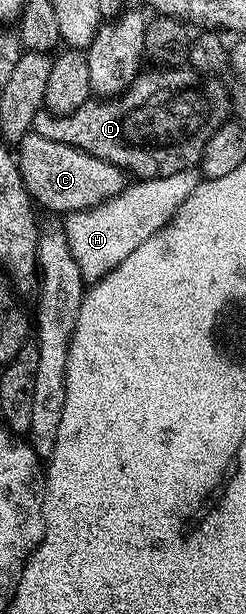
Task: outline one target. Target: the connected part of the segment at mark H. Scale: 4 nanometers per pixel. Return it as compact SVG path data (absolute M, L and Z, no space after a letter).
M196 170L171 173L171 177L137 179L130 182L115 197L103 201L86 211L71 211L64 216L65 240L79 265L79 273L86 281L105 278L111 269L115 269L147 237L159 233L175 217L175 213L195 193L199 175Z

